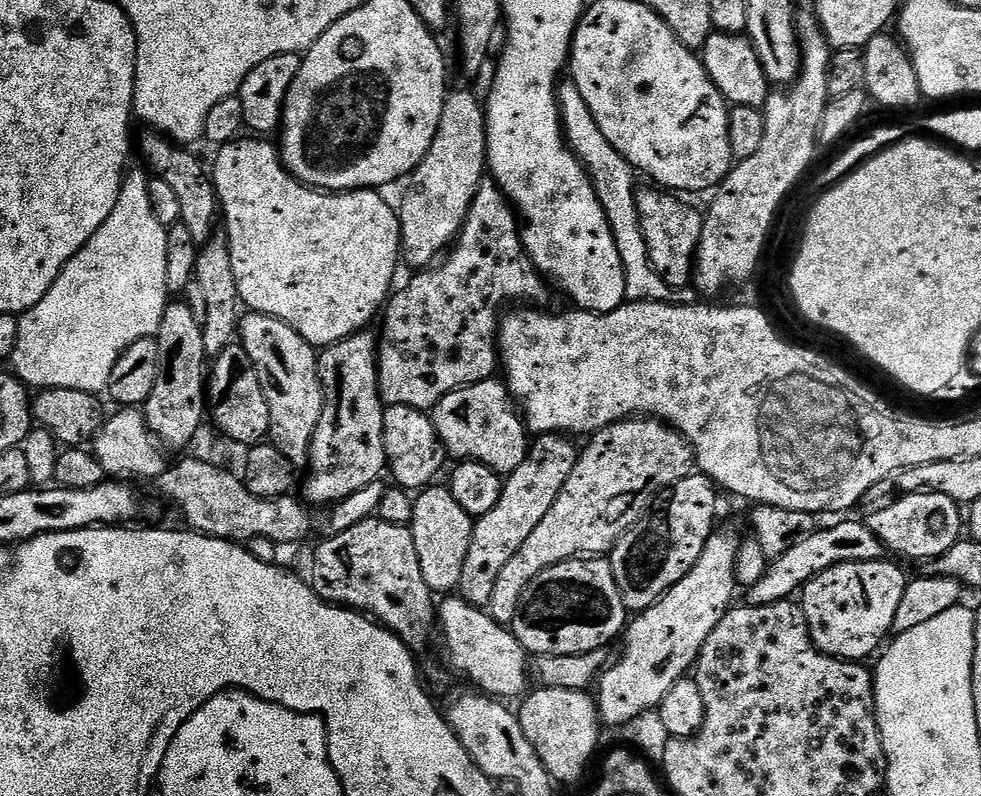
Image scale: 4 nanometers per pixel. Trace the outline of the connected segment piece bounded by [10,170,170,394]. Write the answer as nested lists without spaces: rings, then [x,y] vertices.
[[[144,170],[139,171],[129,171],[125,175],[124,184],[121,186],[118,194],[118,202],[114,206],[114,210],[110,210],[110,218],[106,218],[106,222],[102,222],[102,226],[98,226],[94,238],[90,238],[86,242],[86,246],[82,246],[78,250],[78,254],[74,254],[74,258],[70,258],[70,262],[64,267],[62,274],[58,274],[54,286],[50,286],[46,298],[42,298],[42,302],[38,302],[32,309],[19,317],[18,346],[14,350],[10,361],[10,371],[29,389],[65,388],[66,390],[103,393],[110,382],[110,374],[123,352],[130,346],[134,346],[134,342],[155,337],[158,326],[162,322],[164,308],[170,302],[170,295],[166,286],[166,242],[168,229],[162,226],[162,222],[158,222],[158,218],[154,218],[154,206],[150,206],[150,190],[148,189],[149,173]]]

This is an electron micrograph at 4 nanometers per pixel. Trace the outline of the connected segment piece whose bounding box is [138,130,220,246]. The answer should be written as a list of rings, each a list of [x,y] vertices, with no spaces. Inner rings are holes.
[[[155,130],[145,131],[145,136],[138,140],[138,156],[144,159],[143,167],[159,179],[170,182],[174,186],[174,194],[182,206],[180,223],[190,230],[194,242],[202,246],[212,237],[218,228],[218,213],[220,201],[216,199],[216,187],[212,184],[211,175],[200,165],[198,157],[187,147],[181,146],[174,140],[160,135]]]

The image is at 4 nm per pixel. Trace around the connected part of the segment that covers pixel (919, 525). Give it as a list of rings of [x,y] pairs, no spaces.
[[[919,492],[913,496],[901,495],[880,507],[884,506],[872,517],[867,517],[866,523],[878,534],[889,553],[897,552],[908,560],[931,562],[948,553],[950,546],[962,538],[961,505],[946,498],[946,494]]]

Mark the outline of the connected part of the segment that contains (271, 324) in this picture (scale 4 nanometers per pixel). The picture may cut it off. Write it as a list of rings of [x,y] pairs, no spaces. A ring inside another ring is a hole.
[[[248,312],[240,317],[238,342],[250,354],[254,370],[262,382],[262,394],[270,406],[268,440],[286,458],[292,467],[300,470],[308,463],[310,446],[318,418],[322,418],[324,388],[320,384],[318,352],[307,344],[294,329],[273,316],[261,312]]]

